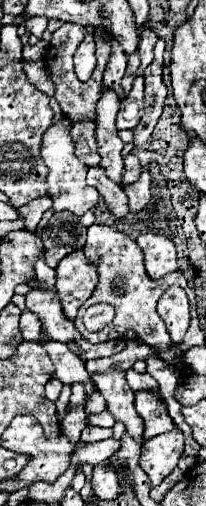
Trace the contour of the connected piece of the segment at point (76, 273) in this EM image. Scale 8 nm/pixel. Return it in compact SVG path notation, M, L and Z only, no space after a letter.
M84 249L68 253L56 267L56 293L62 301L64 315L68 319L76 317L80 305L96 289L98 275L96 265L90 263L84 255Z

